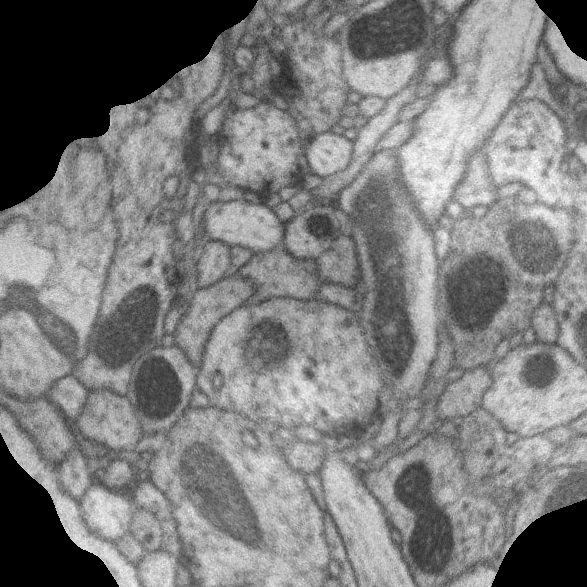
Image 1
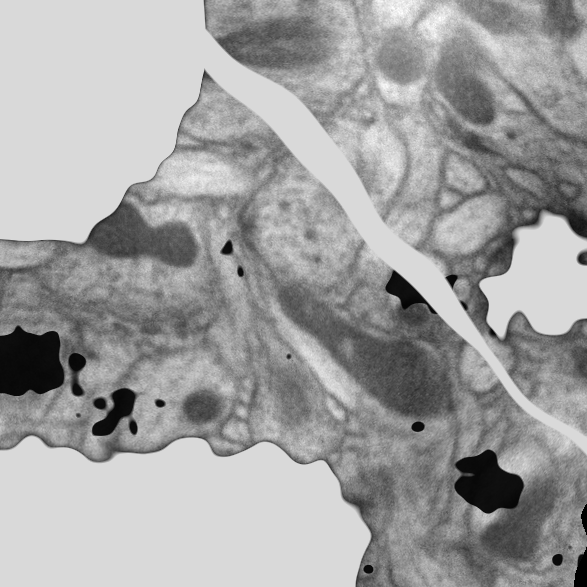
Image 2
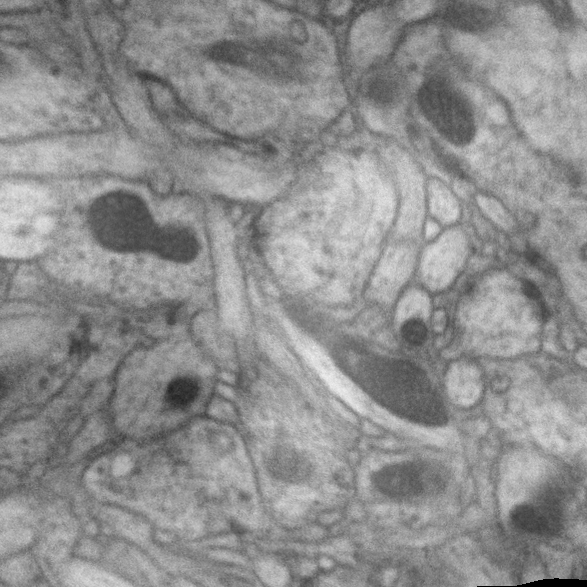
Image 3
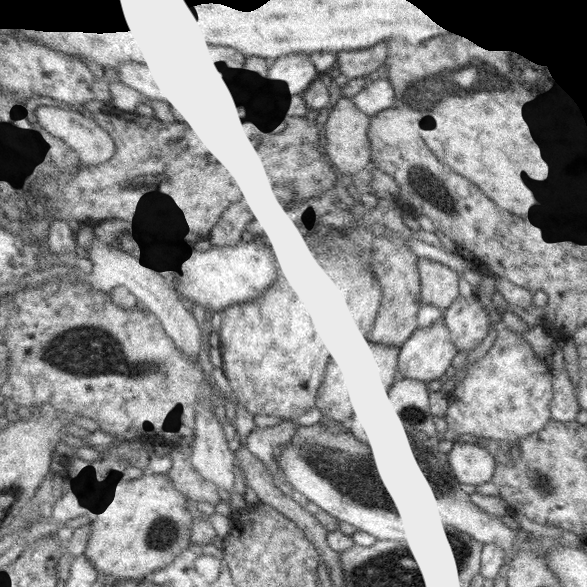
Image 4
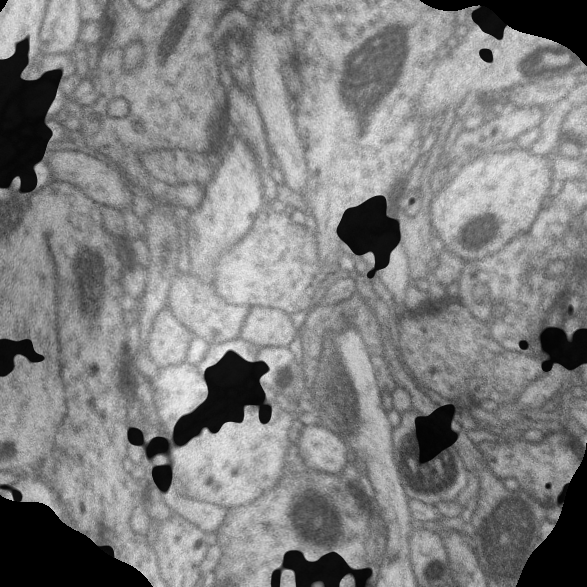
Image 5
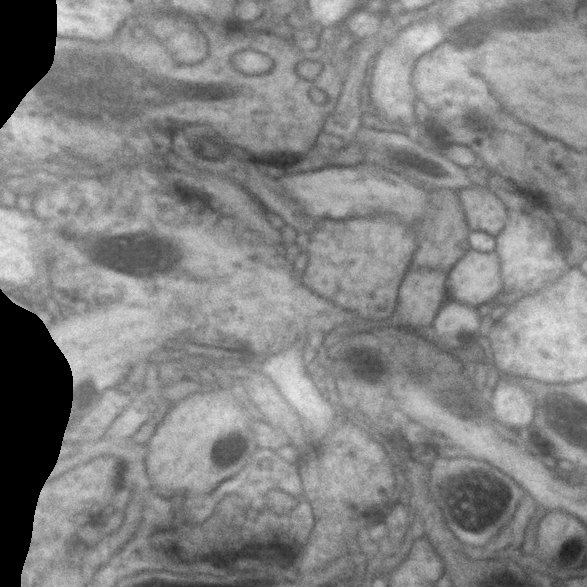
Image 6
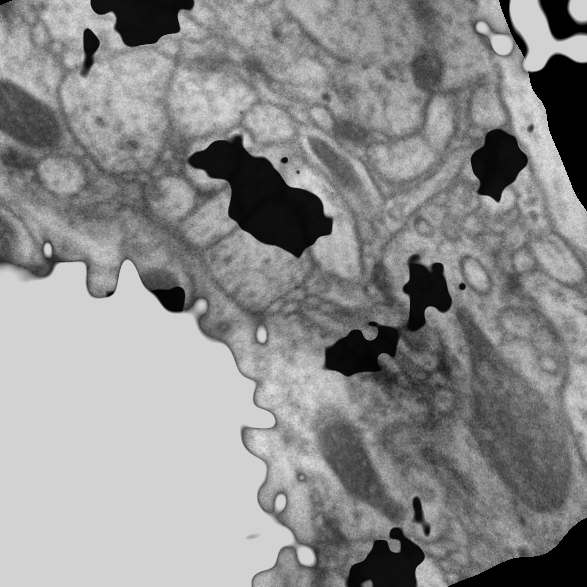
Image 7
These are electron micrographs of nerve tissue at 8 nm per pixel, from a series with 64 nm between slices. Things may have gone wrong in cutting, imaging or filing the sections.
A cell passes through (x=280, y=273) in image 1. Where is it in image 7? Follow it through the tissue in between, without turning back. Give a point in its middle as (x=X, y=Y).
(x=214, y=217)

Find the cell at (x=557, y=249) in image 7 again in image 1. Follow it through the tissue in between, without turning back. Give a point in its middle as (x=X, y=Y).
(x=156, y=568)

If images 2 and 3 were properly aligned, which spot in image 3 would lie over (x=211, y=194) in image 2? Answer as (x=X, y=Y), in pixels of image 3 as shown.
(x=225, y=196)

